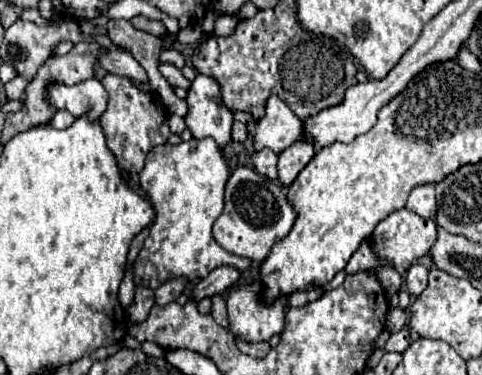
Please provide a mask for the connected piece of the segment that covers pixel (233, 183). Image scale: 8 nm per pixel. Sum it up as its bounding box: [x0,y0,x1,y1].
[213,167,297,263]

